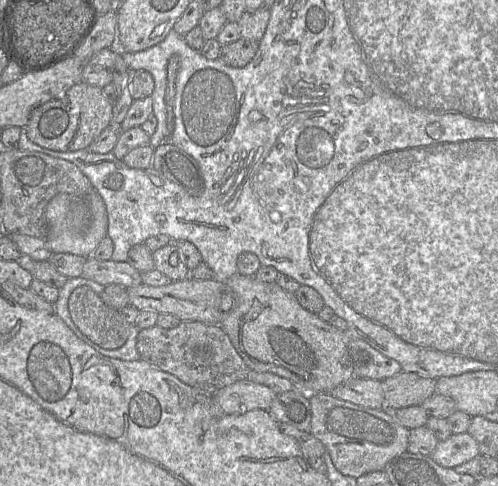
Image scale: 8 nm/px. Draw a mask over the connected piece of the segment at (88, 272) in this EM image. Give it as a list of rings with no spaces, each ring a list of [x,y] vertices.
[[[87,258],[81,277],[97,282],[102,286],[118,284],[125,288],[142,284],[141,273],[127,261],[98,260]]]

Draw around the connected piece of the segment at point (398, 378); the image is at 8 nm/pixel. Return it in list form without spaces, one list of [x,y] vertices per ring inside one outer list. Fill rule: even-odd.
[[[405,371],[383,380],[382,385],[385,408],[392,412],[408,406],[421,405],[436,391],[435,379]]]

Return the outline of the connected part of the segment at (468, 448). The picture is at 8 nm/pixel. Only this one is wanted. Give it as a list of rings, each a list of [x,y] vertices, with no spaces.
[[[468,433],[453,434],[446,440],[439,441],[431,458],[440,466],[454,468],[480,456],[477,441]]]

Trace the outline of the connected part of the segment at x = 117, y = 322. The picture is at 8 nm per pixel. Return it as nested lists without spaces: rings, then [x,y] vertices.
[[[87,285],[77,287],[70,295],[68,308],[72,320],[77,327],[93,342],[102,348],[114,350],[122,347],[129,335],[130,324],[121,312],[110,308],[92,288]]]

